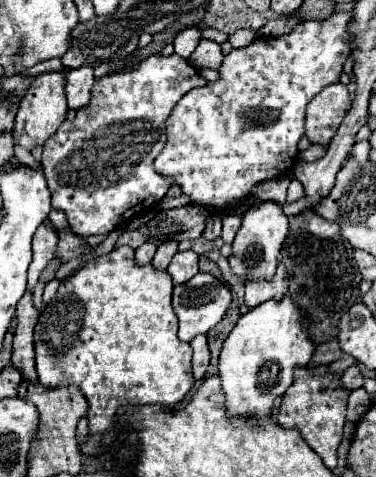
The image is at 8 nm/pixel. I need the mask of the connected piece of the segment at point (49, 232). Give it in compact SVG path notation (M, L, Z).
M42 222L42 226L36 230L34 234L34 242L32 242L32 250L34 250L34 260L30 264L28 270L28 290L34 288L40 272L44 270L44 266L52 260L54 252L56 252L56 244L58 244L58 234L52 226L48 226L46 222Z

